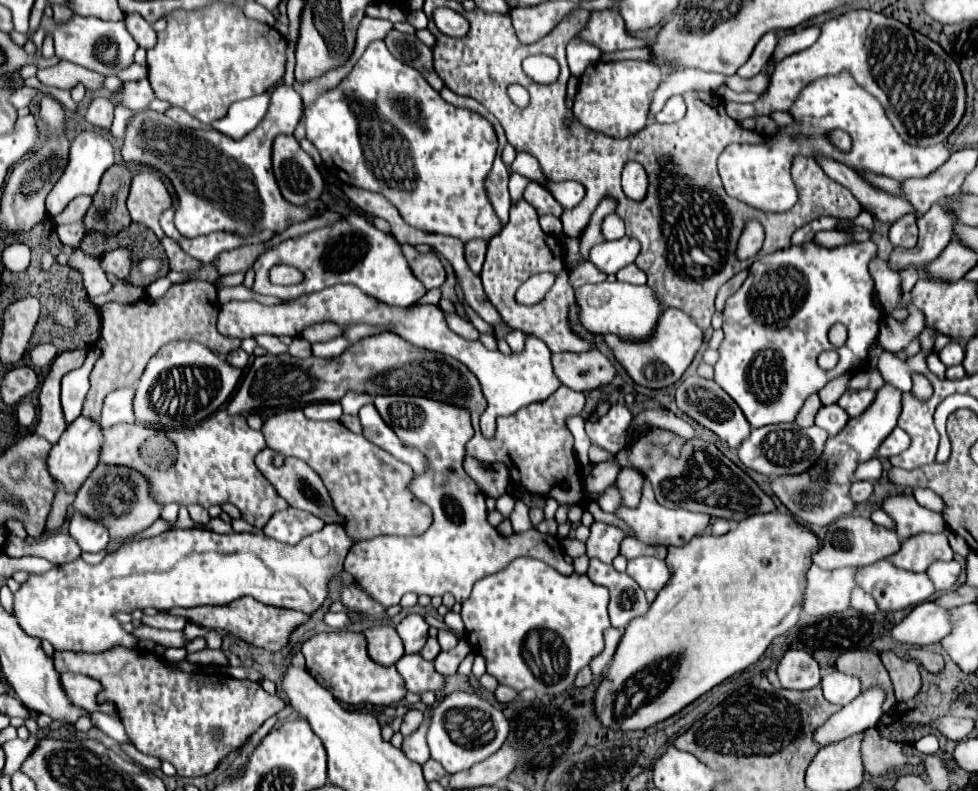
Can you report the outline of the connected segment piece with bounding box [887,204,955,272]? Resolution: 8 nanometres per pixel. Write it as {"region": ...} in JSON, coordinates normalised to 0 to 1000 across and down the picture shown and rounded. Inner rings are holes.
{"region":[[[962,258],[952,260],[950,268],[946,268],[940,276],[940,306],[938,306],[938,311],[927,314],[927,316],[913,314],[907,331],[911,331],[911,339],[915,339],[915,344],[919,344],[919,339],[925,339],[925,336],[940,339],[940,334],[950,334],[972,306],[974,283],[976,283],[974,273]]]}

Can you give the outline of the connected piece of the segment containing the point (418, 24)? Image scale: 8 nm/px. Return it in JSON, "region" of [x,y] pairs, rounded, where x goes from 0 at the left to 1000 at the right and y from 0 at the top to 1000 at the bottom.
{"region":[[[425,13],[417,16],[416,27],[424,35],[424,37],[435,37],[438,32],[438,23],[435,19],[434,14]]]}

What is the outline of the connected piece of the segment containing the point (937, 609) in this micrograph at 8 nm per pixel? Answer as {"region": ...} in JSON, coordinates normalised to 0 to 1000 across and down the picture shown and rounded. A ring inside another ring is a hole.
{"region":[[[944,761],[931,771],[917,791],[911,796],[911,807],[925,814],[948,817],[962,812],[970,802],[970,771],[950,761]]]}

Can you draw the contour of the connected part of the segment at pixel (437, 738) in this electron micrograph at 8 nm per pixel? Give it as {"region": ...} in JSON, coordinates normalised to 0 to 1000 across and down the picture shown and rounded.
{"region":[[[463,875],[457,882],[453,882],[445,895],[439,913],[437,941],[441,948],[441,958],[451,963],[451,968],[459,979],[465,979],[506,953],[514,943],[518,928],[520,928],[520,915],[512,898],[504,895],[498,885],[486,877]]]}

